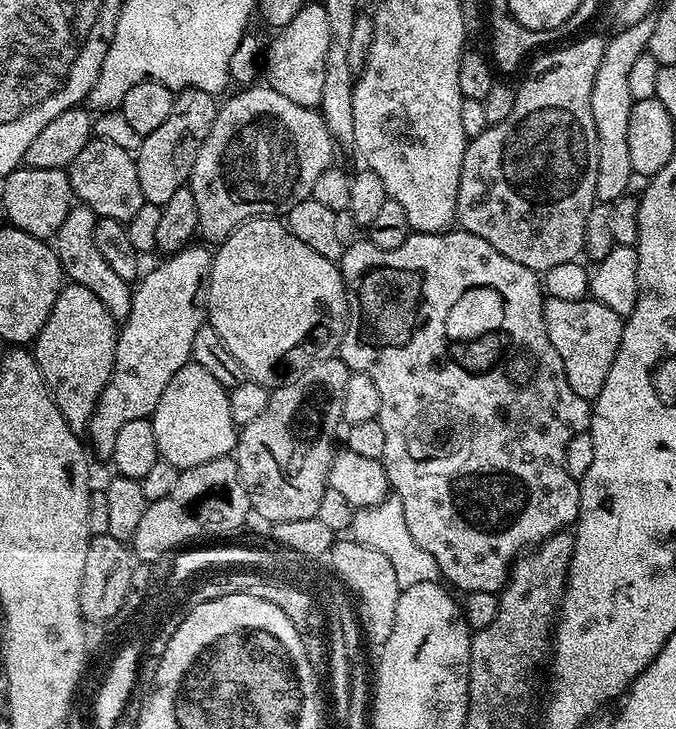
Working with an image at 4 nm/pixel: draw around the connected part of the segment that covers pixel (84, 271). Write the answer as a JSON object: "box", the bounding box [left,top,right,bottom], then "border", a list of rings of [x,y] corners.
{"box":[54,203,134,322],"border":[[[77,203],[72,206],[66,214],[65,221],[57,228],[54,247],[65,277],[73,284],[81,284],[88,290],[94,290],[98,298],[102,298],[106,310],[110,310],[117,322],[122,322],[130,314],[134,288],[129,281],[118,278],[118,273],[107,264],[106,258],[102,258],[98,242],[94,242],[94,226],[97,219],[96,212],[87,208],[85,204]]]}

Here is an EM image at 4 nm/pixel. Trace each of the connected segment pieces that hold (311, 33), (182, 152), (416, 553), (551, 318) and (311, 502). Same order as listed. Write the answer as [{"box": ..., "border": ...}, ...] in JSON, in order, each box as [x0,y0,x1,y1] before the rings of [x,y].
[{"box":[262,3,330,109],"border":[[[305,3],[294,14],[294,22],[275,33],[276,36],[266,48],[262,68],[268,71],[267,87],[286,94],[292,102],[300,106],[319,109],[322,98],[322,78],[326,74],[326,50],[330,50],[330,21],[326,18],[323,3]]]},{"box":[134,88,217,206],"border":[[[185,88],[177,91],[172,101],[170,118],[166,118],[158,130],[143,137],[134,155],[138,184],[142,186],[142,194],[149,205],[162,206],[170,202],[172,195],[189,183],[194,158],[198,158],[202,142],[206,142],[206,134],[210,134],[210,126],[214,126],[217,107],[217,97],[206,90]]]},{"box":[350,494,441,590],"border":[[[390,494],[382,502],[378,502],[369,508],[358,508],[352,513],[352,527],[350,529],[351,539],[362,542],[362,546],[370,546],[370,550],[379,550],[386,558],[390,558],[390,566],[394,566],[394,574],[398,577],[398,586],[401,590],[410,586],[418,586],[422,582],[436,582],[441,579],[440,567],[418,542],[414,542],[414,537],[410,535],[409,528],[406,527],[406,514],[402,510],[402,502],[395,494]]]},{"box":[544,296,625,401],"border":[[[548,296],[544,301],[544,321],[546,334],[550,334],[550,342],[562,358],[566,382],[570,382],[574,394],[583,400],[595,401],[602,386],[606,386],[606,374],[610,374],[610,366],[614,366],[614,358],[622,342],[625,317],[614,314],[610,306],[602,306],[602,302],[591,298],[565,302],[563,298]]]},{"box":[234,360,348,524],"border":[[[319,360],[303,372],[295,373],[287,382],[271,389],[266,410],[254,418],[254,422],[239,429],[234,459],[242,474],[242,482],[248,491],[248,502],[253,513],[272,524],[294,522],[297,518],[310,518],[318,514],[318,502],[328,489],[328,475],[332,458],[338,451],[336,431],[342,428],[342,406],[346,402],[348,367],[343,360]]]}]

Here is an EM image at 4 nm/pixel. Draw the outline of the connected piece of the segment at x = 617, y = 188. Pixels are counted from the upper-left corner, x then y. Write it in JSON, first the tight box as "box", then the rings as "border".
{"box":[590,19,655,202],"border":[[[655,19],[643,20],[617,31],[617,36],[604,45],[602,62],[594,78],[594,90],[590,94],[590,114],[594,114],[594,130],[598,134],[596,199],[600,202],[619,201],[627,193],[624,191],[631,186],[632,180],[634,181],[626,138],[626,130],[630,127],[630,110],[634,103],[630,94],[630,70],[637,58],[647,49],[655,25]]]}

